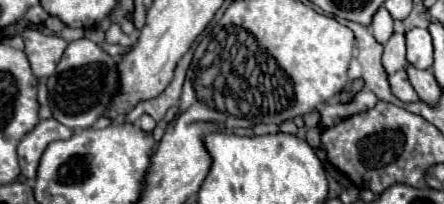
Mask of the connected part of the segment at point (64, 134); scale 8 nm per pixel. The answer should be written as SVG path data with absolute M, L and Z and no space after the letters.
M55 119L39 121L39 125L31 133L27 133L25 139L17 147L23 177L29 181L35 181L37 165L39 165L39 159L41 159L43 151L47 149L47 145L53 141L59 141L59 139L69 139L71 135L73 135L73 131L69 127L57 123Z

